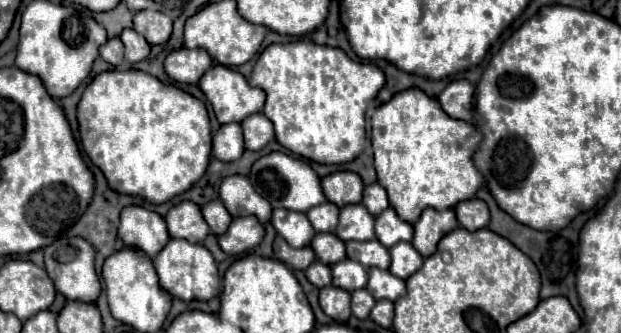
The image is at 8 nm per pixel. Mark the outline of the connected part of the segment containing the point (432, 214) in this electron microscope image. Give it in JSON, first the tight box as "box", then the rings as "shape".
{"box":[412,209,458,257],"shape":[[[424,209],[420,219],[414,223],[412,245],[420,251],[422,257],[436,253],[436,245],[444,233],[450,233],[458,227],[454,209]]]}

